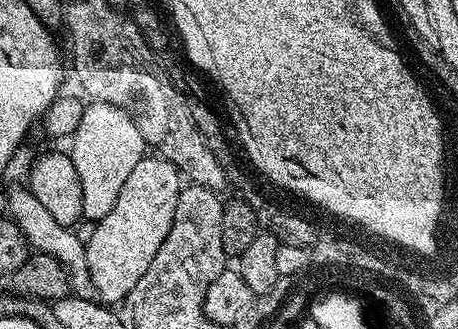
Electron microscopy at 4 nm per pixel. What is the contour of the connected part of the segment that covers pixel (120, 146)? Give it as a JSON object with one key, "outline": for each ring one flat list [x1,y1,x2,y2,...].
{"outline":[[91,102,84,107,81,122,77,122,77,130,71,133,69,143,69,155,81,182,82,219,94,222,105,218,105,214,113,210,130,172,144,158,145,143,141,130,124,108,109,102]]}

